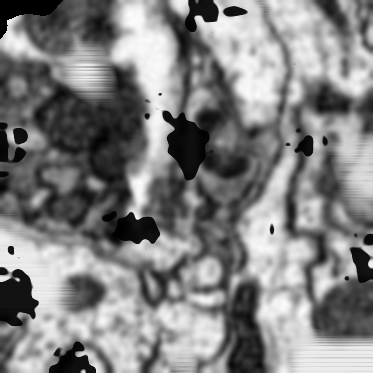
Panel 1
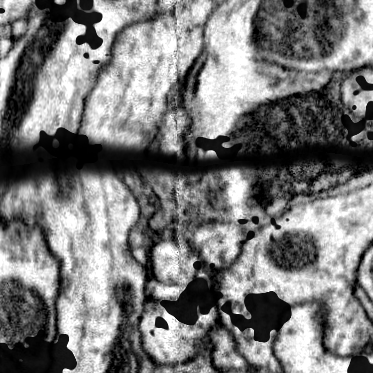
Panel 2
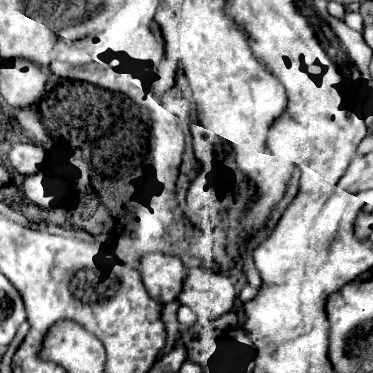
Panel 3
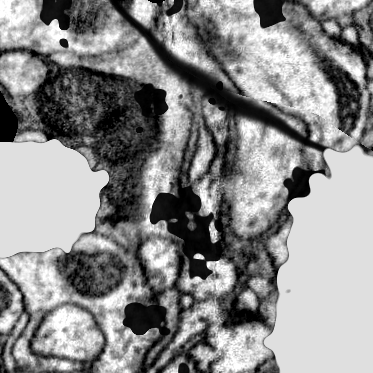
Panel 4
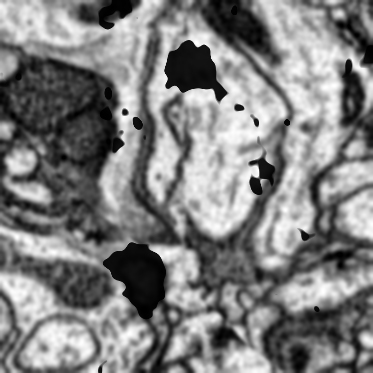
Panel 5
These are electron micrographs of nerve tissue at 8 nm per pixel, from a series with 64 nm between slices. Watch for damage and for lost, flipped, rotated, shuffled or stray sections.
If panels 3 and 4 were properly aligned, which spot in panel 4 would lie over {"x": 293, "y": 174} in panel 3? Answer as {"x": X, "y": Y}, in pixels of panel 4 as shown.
{"x": 298, "y": 161}

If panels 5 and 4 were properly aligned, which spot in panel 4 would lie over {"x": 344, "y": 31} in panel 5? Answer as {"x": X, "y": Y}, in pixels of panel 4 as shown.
{"x": 335, "y": 45}

